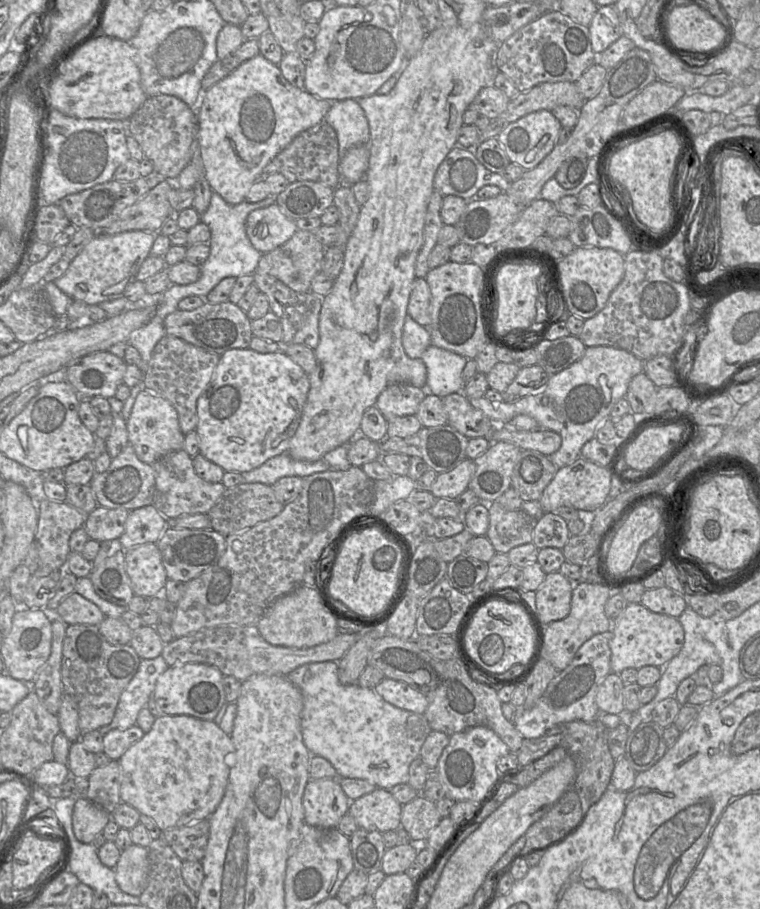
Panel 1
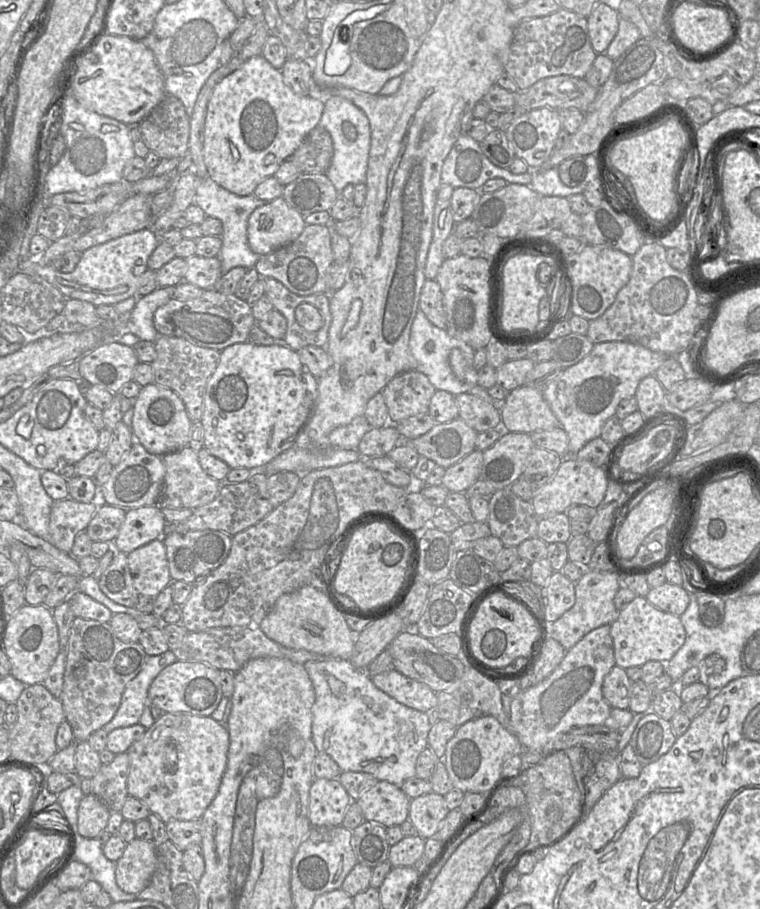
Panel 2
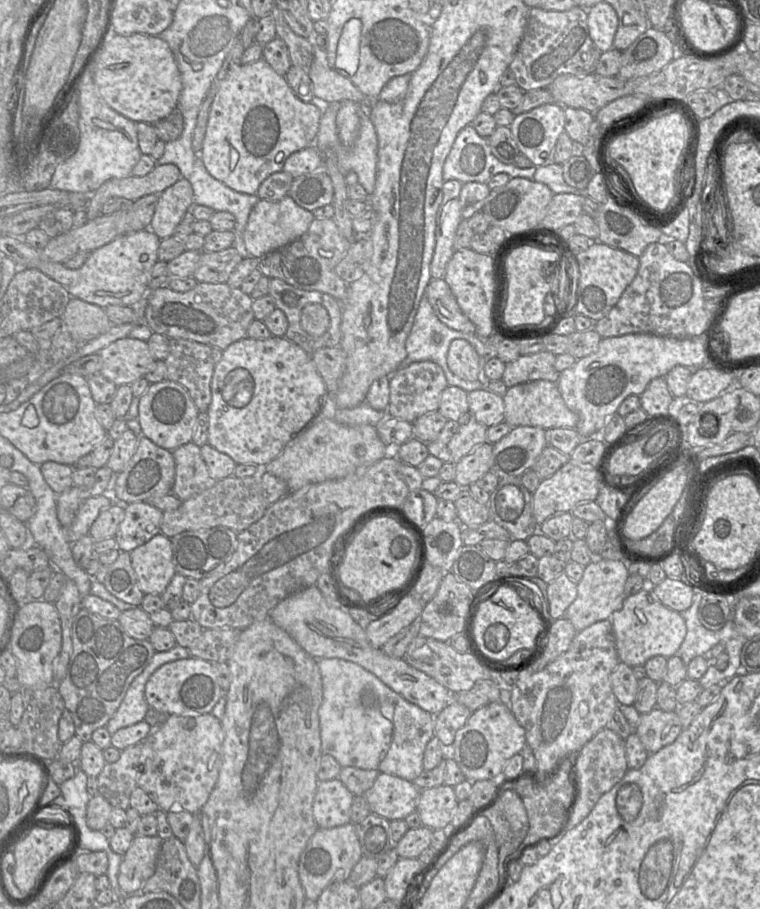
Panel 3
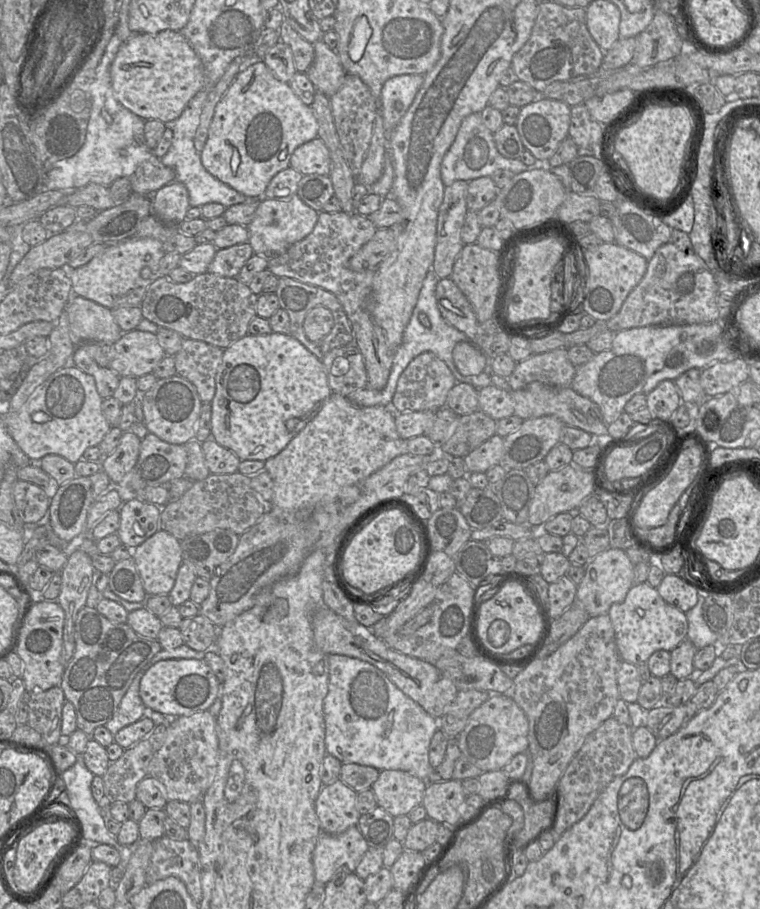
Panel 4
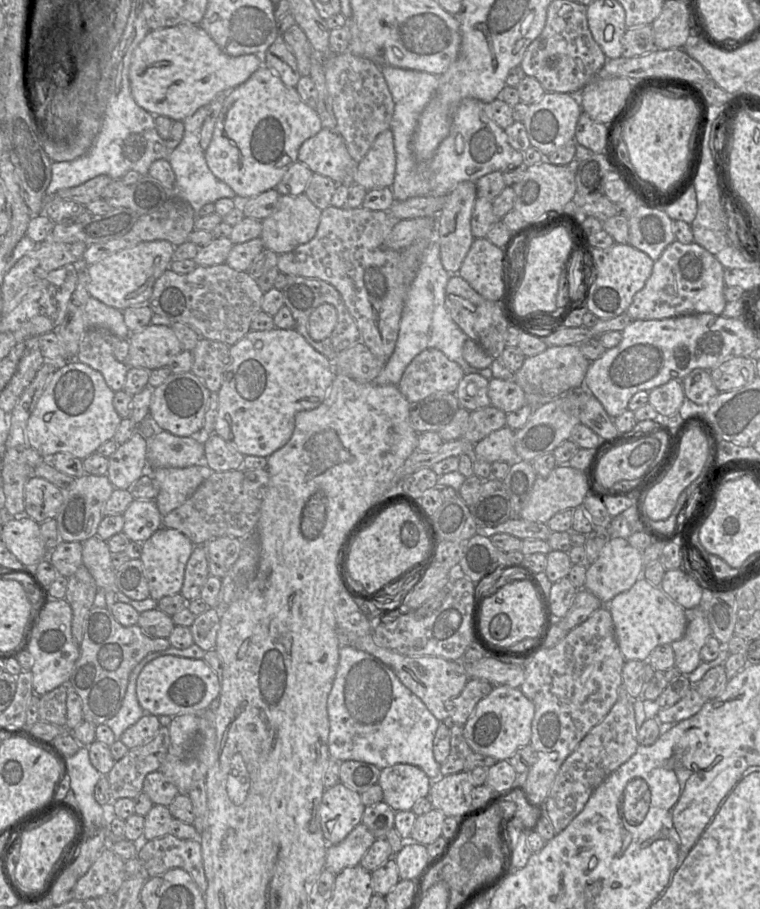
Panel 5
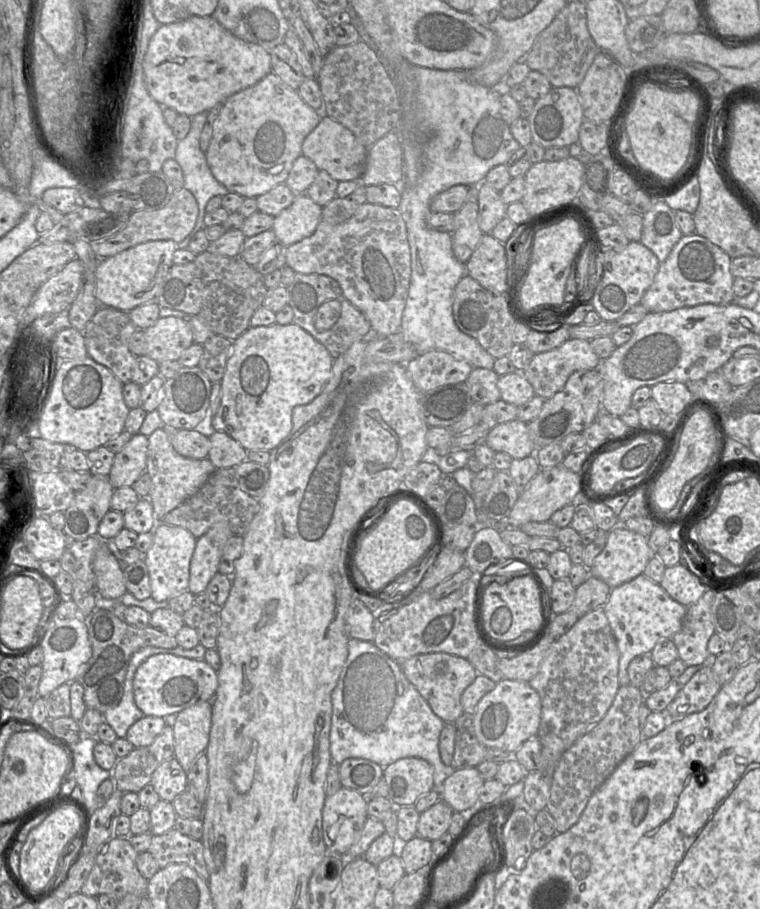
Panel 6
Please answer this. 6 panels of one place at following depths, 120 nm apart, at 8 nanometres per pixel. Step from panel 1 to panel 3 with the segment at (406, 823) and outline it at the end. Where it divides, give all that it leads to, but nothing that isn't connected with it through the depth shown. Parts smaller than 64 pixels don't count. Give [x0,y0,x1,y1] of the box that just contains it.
[416,784,458,830]

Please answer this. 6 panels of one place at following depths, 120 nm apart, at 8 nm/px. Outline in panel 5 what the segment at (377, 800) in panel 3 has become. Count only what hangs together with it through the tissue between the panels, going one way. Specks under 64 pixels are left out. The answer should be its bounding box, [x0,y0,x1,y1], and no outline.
[378,763,432,812]

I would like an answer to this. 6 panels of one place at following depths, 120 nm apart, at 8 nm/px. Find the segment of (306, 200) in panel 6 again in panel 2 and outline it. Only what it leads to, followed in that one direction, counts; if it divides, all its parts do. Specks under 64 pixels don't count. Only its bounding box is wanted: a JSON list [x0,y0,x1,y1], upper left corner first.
[249,196,305,256]

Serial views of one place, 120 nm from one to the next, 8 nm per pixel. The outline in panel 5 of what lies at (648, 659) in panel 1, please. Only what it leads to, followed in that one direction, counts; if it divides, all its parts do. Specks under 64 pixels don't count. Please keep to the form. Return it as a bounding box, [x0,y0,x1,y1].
[603,576,688,661]

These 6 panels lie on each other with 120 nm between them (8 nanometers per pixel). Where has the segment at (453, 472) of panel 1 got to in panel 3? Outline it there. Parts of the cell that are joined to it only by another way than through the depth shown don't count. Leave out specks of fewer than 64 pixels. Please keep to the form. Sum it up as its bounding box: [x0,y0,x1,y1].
[455,442,493,488]

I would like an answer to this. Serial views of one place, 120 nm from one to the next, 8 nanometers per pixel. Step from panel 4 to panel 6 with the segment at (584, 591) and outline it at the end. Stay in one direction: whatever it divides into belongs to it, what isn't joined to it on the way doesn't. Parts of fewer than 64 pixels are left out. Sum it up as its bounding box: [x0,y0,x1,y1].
[590,525,652,588]

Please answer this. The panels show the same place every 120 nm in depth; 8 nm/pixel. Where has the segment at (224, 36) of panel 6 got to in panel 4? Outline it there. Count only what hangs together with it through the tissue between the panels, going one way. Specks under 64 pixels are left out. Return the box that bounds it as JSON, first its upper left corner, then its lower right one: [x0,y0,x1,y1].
[110,31,205,123]

